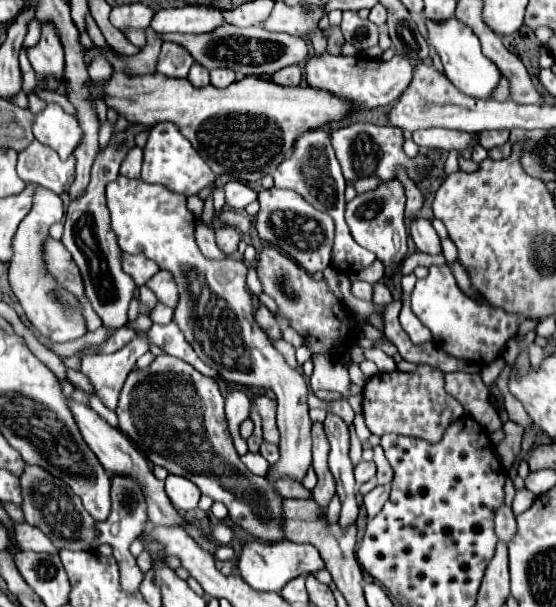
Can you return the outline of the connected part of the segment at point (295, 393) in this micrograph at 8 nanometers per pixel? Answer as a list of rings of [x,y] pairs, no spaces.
[[[118,176],[106,186],[106,200],[118,246],[128,254],[144,254],[154,260],[160,270],[168,270],[178,282],[180,302],[178,310],[174,310],[174,322],[180,326],[200,360],[230,382],[270,388],[276,394],[280,402],[280,462],[274,470],[268,470],[268,476],[286,474],[300,482],[312,464],[312,420],[306,404],[308,386],[304,376],[284,362],[282,354],[270,344],[266,332],[254,322],[252,296],[246,288],[246,264],[234,258],[234,266],[228,266],[228,260],[210,262],[200,254],[194,238],[196,218],[186,208],[184,194],[176,194],[162,184]]]

